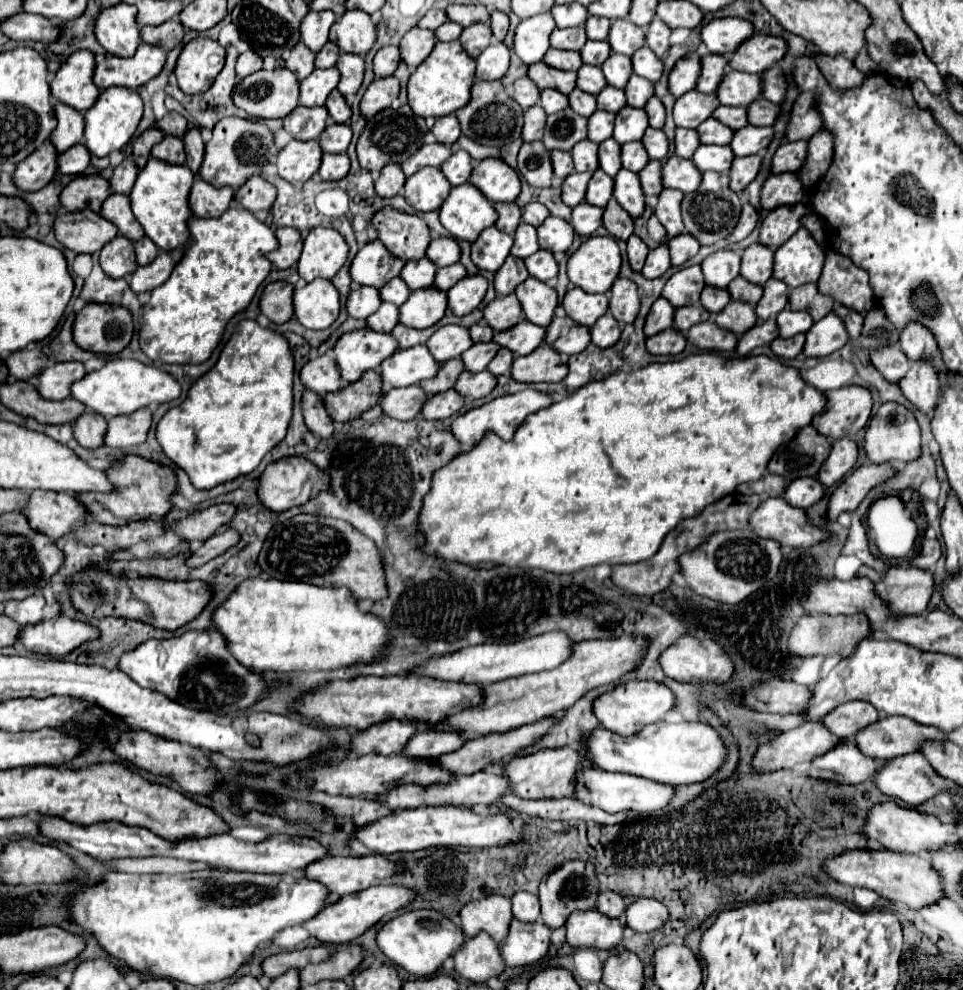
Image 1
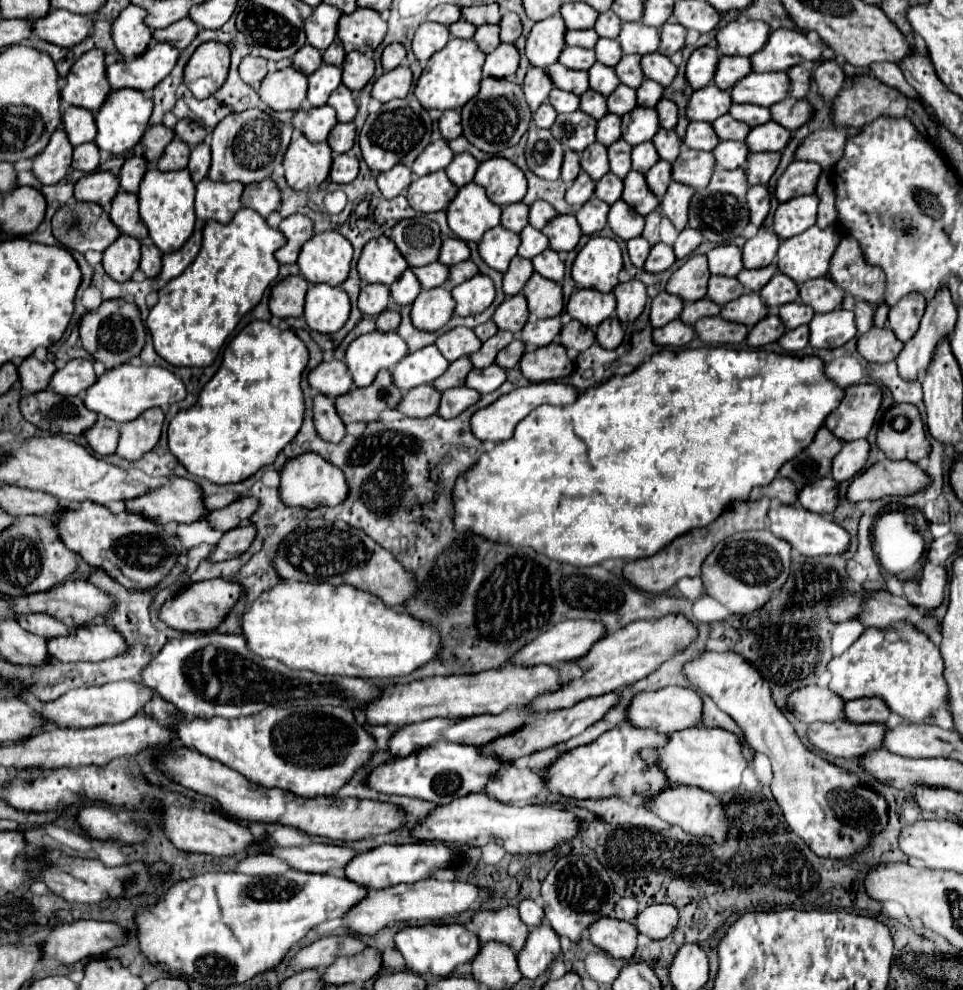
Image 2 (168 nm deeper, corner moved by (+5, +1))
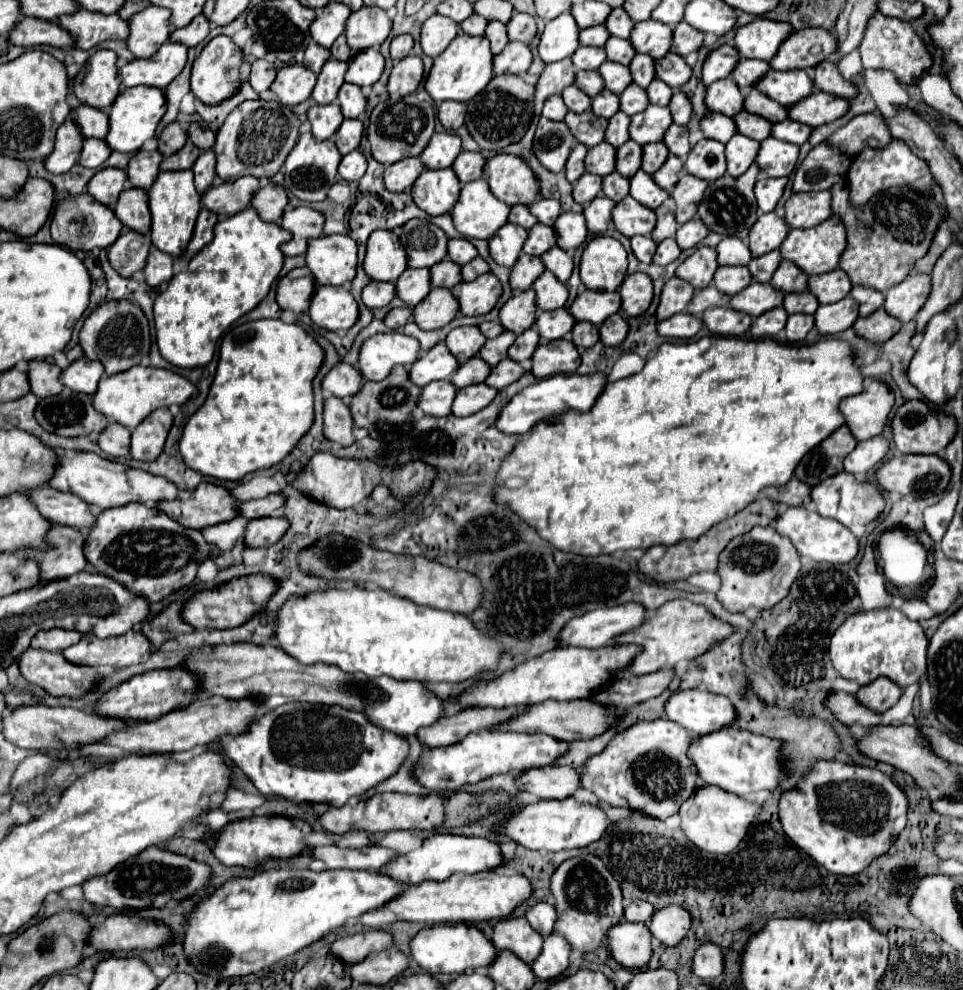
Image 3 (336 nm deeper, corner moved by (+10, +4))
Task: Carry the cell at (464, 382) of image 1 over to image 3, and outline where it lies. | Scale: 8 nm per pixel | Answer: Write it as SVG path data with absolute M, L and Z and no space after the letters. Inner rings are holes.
M504 358L504 362L500 362L500 366L496 366L496 368L492 370L492 374L488 376L486 384L492 386L492 388L502 390L502 388L514 384L524 372L526 372L526 370L524 370L518 362L510 360L510 358Z

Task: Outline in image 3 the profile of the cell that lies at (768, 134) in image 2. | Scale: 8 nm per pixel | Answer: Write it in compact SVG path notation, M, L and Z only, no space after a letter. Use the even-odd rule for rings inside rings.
M788 120L788 122L778 122L772 126L772 136L780 138L784 142L792 142L802 146L812 134L812 126L806 126L802 122L796 120Z

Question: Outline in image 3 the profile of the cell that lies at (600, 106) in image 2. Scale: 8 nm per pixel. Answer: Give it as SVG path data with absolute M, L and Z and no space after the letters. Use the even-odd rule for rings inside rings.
M602 90L598 96L592 98L592 112L596 116L612 118L618 110L620 110L620 98L610 90Z

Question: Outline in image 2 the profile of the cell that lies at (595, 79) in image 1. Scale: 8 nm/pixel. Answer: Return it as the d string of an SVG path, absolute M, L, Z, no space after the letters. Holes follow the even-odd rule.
M595 63L587 73L589 73L589 87L605 97L619 85L619 79L617 75L613 75L613 69L601 63Z

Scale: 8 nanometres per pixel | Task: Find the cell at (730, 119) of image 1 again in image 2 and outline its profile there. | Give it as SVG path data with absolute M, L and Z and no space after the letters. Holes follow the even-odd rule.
M731 105L729 115L741 123L747 123L749 127L755 125L763 125L771 119L771 113L767 107L759 107L759 105Z

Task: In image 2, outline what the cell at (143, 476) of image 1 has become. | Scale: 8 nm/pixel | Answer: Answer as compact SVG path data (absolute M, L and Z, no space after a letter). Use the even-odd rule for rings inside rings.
M171 475L165 485L149 489L145 495L127 501L127 511L165 521L193 523L205 517L207 511L201 505L201 489L197 483Z

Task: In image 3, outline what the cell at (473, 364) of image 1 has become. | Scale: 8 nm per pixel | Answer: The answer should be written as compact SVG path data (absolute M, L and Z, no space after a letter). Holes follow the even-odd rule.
M504 330L498 338L488 340L488 342L484 344L484 348L480 350L480 358L484 358L484 360L494 368L502 358L506 358L508 348L512 346L514 340L516 340L516 336L514 336L512 332L508 332L508 330Z

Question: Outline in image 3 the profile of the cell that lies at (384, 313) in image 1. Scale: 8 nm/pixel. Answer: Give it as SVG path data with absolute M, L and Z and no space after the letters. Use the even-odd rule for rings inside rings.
M404 306L404 308L394 308L394 310L390 310L390 312L386 314L384 322L386 322L386 326L388 326L390 330L396 330L396 328L404 326L404 324L410 320L410 316L412 316L412 308L408 308L408 306Z

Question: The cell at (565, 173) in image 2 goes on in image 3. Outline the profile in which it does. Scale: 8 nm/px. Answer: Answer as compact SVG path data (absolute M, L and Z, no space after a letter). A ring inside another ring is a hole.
M576 144L568 162L566 162L566 176L570 182L576 182L580 178L580 174L584 174L584 158L586 158L588 148L584 144Z

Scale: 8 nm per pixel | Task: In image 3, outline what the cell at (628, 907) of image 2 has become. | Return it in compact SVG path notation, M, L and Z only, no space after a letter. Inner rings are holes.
M634 900L626 910L624 910L624 918L626 922L648 922L654 914L654 906L646 900Z

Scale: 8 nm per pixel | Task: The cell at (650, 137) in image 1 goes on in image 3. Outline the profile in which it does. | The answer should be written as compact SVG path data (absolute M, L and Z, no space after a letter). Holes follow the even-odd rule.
M672 124L668 128L668 134L664 136L664 142L670 150L670 154L678 158L686 158L690 152L690 142L688 142L688 128L686 126L676 126Z

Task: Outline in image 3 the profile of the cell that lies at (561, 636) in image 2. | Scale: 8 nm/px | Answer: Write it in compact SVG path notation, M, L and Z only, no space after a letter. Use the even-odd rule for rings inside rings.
M636 602L612 608L598 608L580 618L572 618L572 622L564 626L564 634L560 634L560 640L566 646L600 648L606 646L612 638L636 630L646 622L646 618L648 610Z

